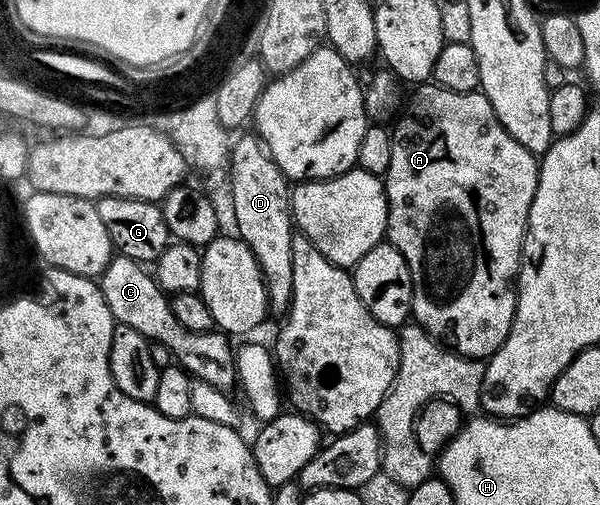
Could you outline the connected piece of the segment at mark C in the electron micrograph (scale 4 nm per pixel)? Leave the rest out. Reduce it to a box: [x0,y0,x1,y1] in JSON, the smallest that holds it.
[99,254,238,390]

